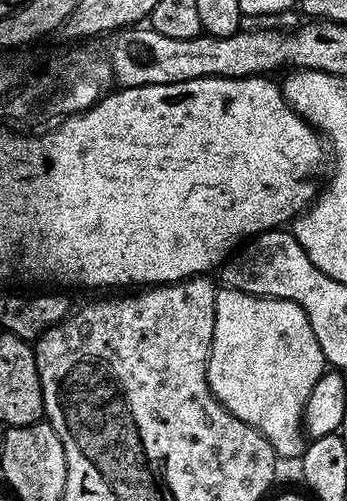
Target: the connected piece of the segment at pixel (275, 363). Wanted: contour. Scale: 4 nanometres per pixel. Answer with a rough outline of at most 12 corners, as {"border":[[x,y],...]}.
{"border":[[217,291],[208,385],[277,457],[325,371],[300,304]]}

